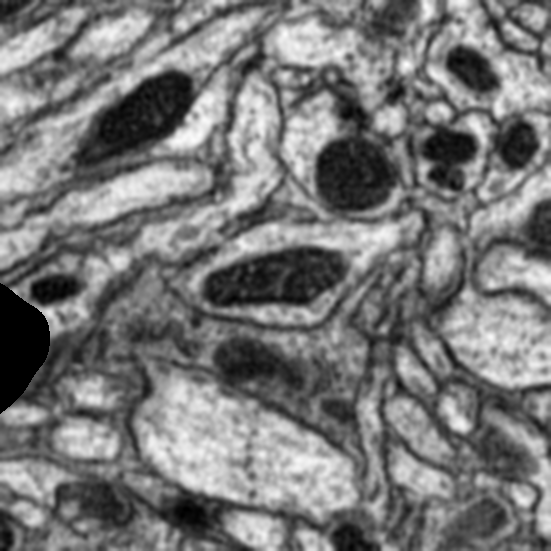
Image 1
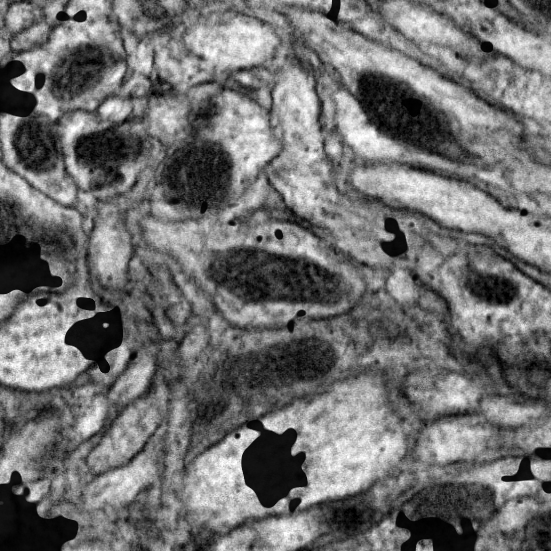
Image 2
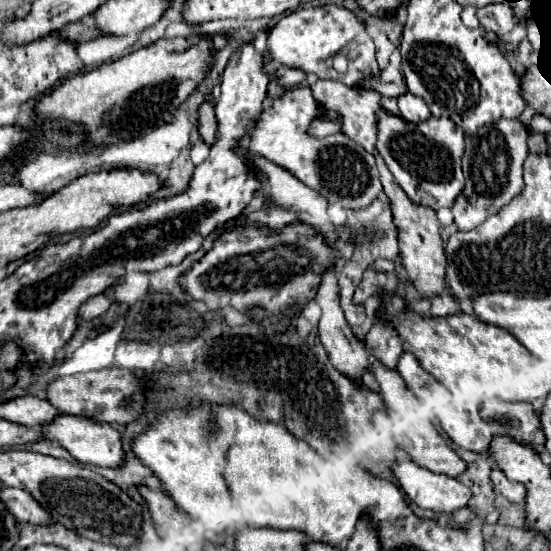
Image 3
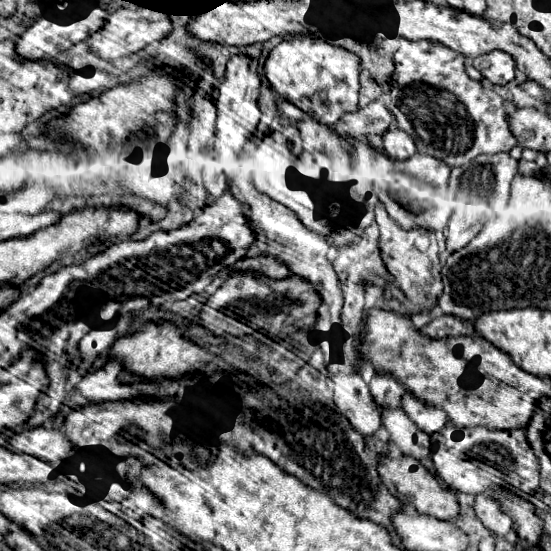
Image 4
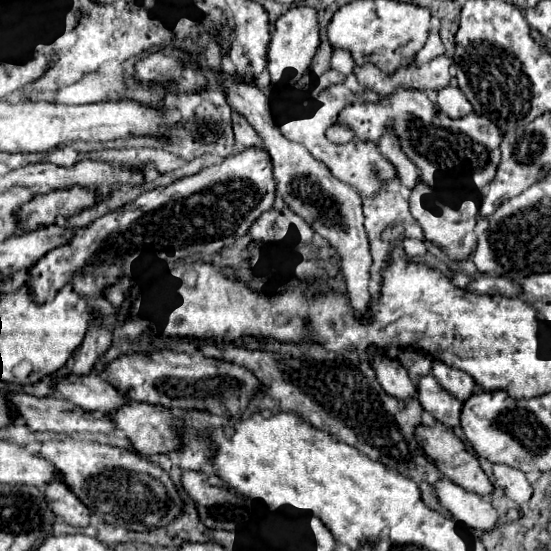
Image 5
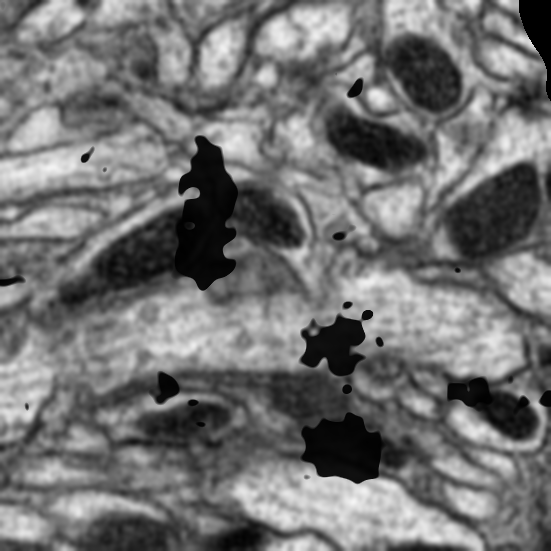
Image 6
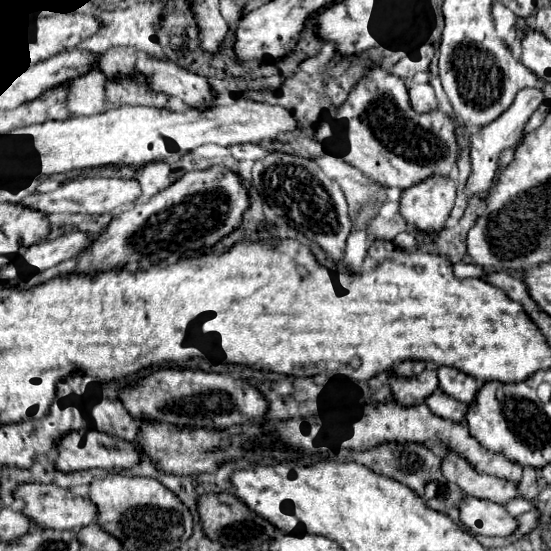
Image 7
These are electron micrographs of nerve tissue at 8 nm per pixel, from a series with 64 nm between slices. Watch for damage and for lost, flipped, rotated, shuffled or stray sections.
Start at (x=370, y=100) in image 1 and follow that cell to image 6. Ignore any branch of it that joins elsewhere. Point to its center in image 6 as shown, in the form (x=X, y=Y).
(x=307, y=30)

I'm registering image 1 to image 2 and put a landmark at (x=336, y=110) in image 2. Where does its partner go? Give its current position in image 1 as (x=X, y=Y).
(x=214, y=110)

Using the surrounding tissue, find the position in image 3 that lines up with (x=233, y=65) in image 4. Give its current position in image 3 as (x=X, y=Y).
(x=241, y=39)

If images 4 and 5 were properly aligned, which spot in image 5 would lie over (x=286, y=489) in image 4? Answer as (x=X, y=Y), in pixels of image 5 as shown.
(x=317, y=439)

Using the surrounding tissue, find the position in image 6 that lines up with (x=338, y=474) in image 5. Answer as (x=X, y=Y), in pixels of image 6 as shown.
(x=325, y=484)

